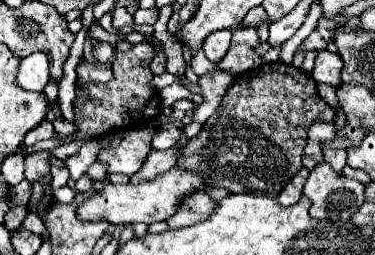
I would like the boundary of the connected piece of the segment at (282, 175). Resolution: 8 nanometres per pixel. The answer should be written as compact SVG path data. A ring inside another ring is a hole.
M280 61L260 65L234 79L202 131L182 147L176 165L198 173L206 185L276 199L302 169L308 129L316 121L332 121L334 115L306 71Z

